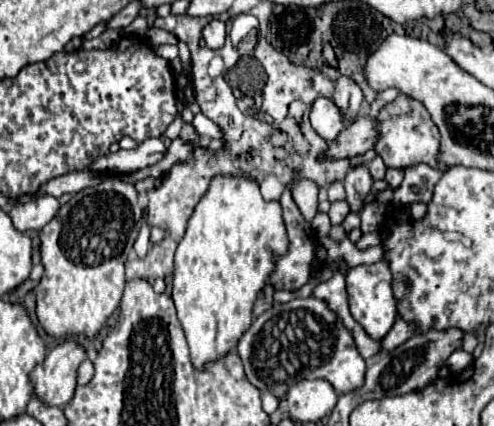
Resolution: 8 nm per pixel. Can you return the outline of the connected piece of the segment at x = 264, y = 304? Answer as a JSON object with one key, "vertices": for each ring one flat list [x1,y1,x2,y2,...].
{"vertices":[[267,288,265,294,263,294,263,298,259,298,255,302,255,306,253,306,253,318,257,318,259,314,263,314,265,310,269,310,273,306,273,292,275,292,273,288]]}

